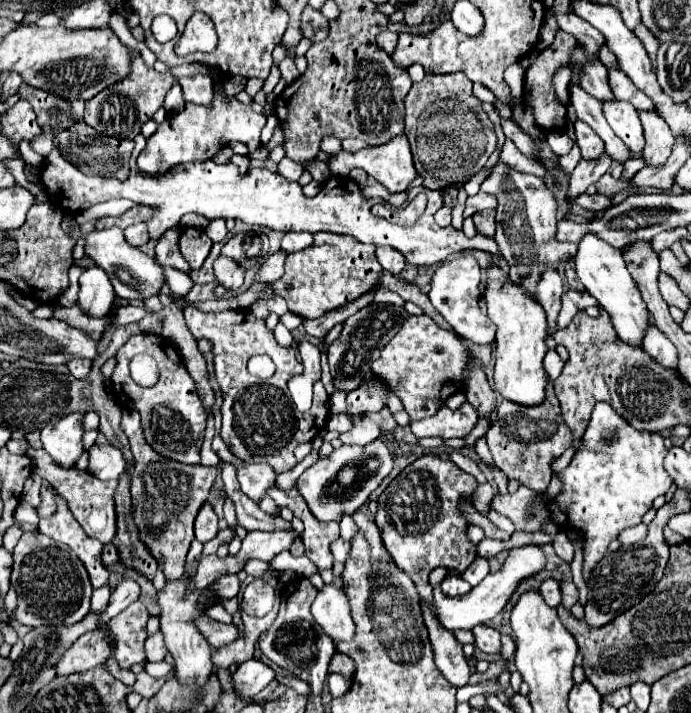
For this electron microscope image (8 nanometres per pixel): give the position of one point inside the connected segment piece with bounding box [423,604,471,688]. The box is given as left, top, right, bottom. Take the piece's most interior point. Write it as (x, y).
(449, 658)

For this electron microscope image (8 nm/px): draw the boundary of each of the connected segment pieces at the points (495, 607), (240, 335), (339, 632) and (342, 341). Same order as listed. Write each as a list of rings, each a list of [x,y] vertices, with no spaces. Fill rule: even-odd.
[[[525,544],[525,546],[519,546],[519,548],[511,548],[509,550],[509,558],[505,560],[503,568],[499,572],[495,572],[495,574],[489,574],[479,586],[475,586],[465,596],[449,598],[449,596],[445,596],[441,592],[439,586],[435,586],[433,588],[433,602],[435,602],[435,608],[437,608],[437,614],[439,614],[441,624],[445,628],[449,628],[451,632],[453,630],[459,630],[459,628],[473,630],[479,624],[487,624],[489,620],[493,620],[505,608],[505,604],[509,602],[509,598],[515,594],[517,586],[525,578],[539,574],[545,568],[545,564],[547,564],[547,560],[545,560],[543,550],[537,544]]]
[[[187,306],[185,324],[195,340],[207,338],[213,342],[213,366],[215,378],[223,392],[223,428],[221,438],[227,448],[245,462],[265,462],[275,474],[289,472],[297,460],[293,450],[297,444],[311,442],[317,432],[327,424],[329,416],[329,396],[321,382],[313,386],[313,406],[307,412],[299,412],[291,400],[287,382],[303,372],[303,364],[297,360],[293,348],[283,348],[275,342],[273,334],[265,328],[265,320],[259,320],[251,310],[227,310],[227,312],[203,312],[199,308]],[[255,354],[269,354],[277,366],[277,372],[267,378],[255,378],[247,372],[247,362]]]
[[[325,584],[311,606],[311,614],[333,640],[351,640],[355,624],[349,614],[349,598],[341,584]]]
[[[369,304],[345,322],[341,336],[327,350],[327,360],[329,360],[335,390],[349,394],[363,384],[363,380],[371,372],[371,362],[377,360],[381,348],[397,334],[397,328],[401,328],[401,324],[405,322],[405,316],[409,314],[403,308],[397,308],[391,304],[387,306]]]

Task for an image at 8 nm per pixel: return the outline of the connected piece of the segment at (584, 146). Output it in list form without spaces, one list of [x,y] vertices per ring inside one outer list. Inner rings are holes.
[[[581,120],[575,122],[575,136],[577,136],[577,146],[581,148],[583,160],[597,160],[605,154],[601,138],[589,126],[585,126]]]

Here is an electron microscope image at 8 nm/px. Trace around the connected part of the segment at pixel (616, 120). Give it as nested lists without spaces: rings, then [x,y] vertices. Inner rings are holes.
[[[611,100],[611,102],[603,102],[603,112],[613,132],[633,152],[641,152],[645,146],[645,138],[643,138],[643,126],[637,110],[631,104],[625,104],[621,100]]]

